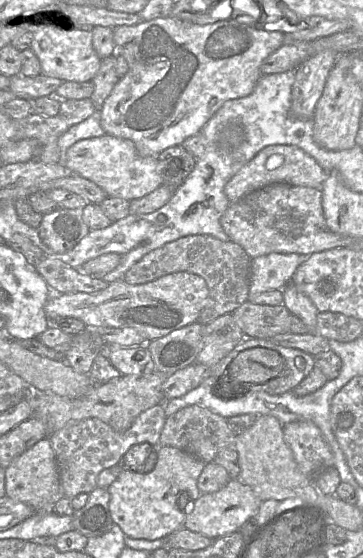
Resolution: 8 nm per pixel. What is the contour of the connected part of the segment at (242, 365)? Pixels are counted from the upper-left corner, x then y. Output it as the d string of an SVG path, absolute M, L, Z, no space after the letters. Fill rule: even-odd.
M256 347L240 352L227 366L229 380L264 384L284 369L284 359L271 349Z

